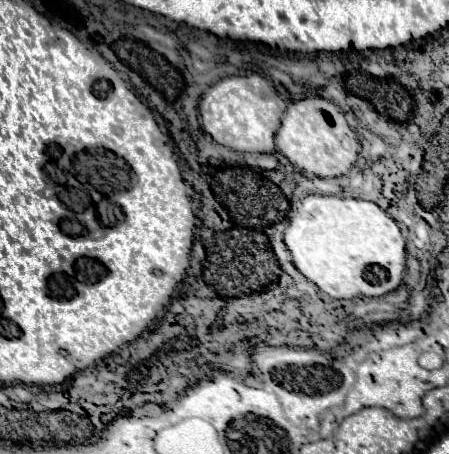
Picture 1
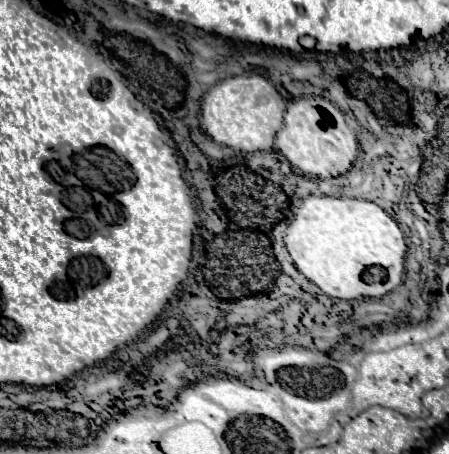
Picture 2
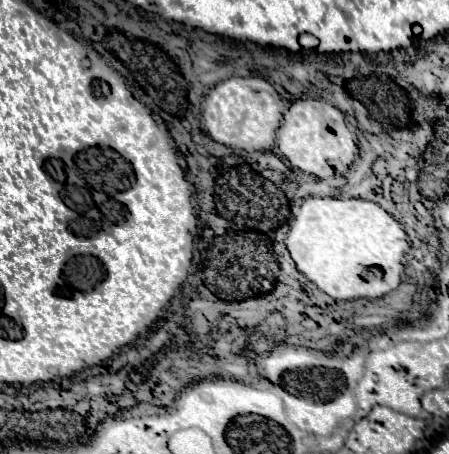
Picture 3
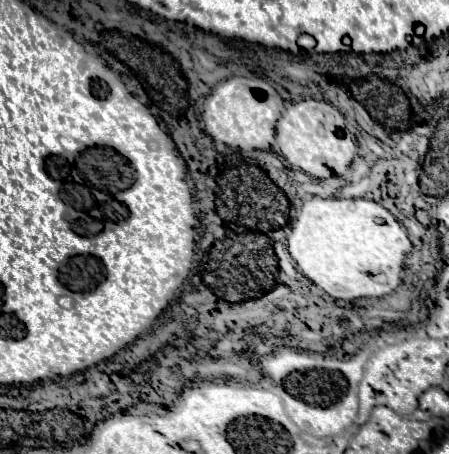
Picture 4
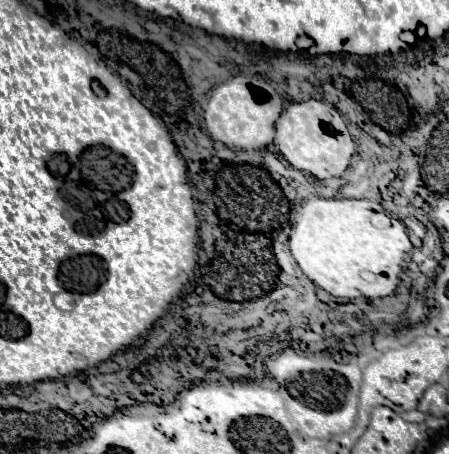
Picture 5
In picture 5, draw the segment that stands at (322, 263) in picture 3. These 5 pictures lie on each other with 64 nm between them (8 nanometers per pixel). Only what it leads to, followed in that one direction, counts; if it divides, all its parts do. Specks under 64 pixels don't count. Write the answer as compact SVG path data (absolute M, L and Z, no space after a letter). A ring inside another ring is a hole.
M306 200L290 232L290 252L302 272L340 298L390 296L400 284L404 256L412 250L406 226L372 200Z

